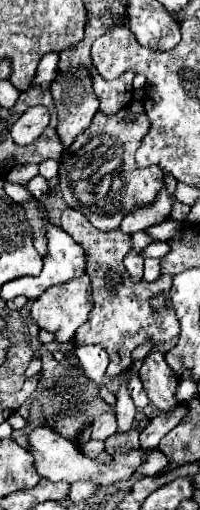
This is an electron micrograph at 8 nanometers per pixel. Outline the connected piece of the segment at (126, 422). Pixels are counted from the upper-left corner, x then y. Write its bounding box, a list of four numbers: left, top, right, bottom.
[116,378,136,432]

